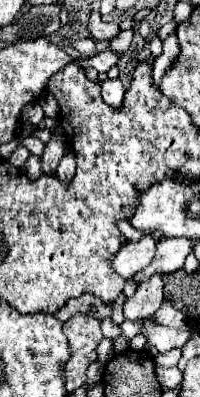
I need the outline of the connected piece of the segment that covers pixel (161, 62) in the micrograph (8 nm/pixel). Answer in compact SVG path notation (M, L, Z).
M170 34L170 36L164 40L164 50L162 50L162 54L154 60L154 72L152 72L152 76L154 76L154 84L156 84L156 86L160 84L162 76L166 74L166 70L172 68L172 64L174 64L176 58L178 58L178 54L180 54L178 38L176 38L176 34Z

